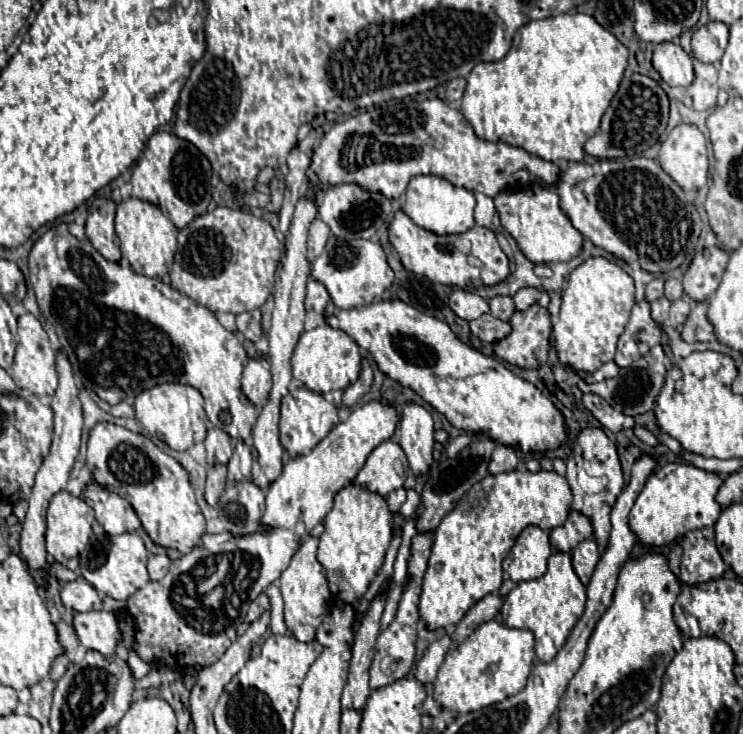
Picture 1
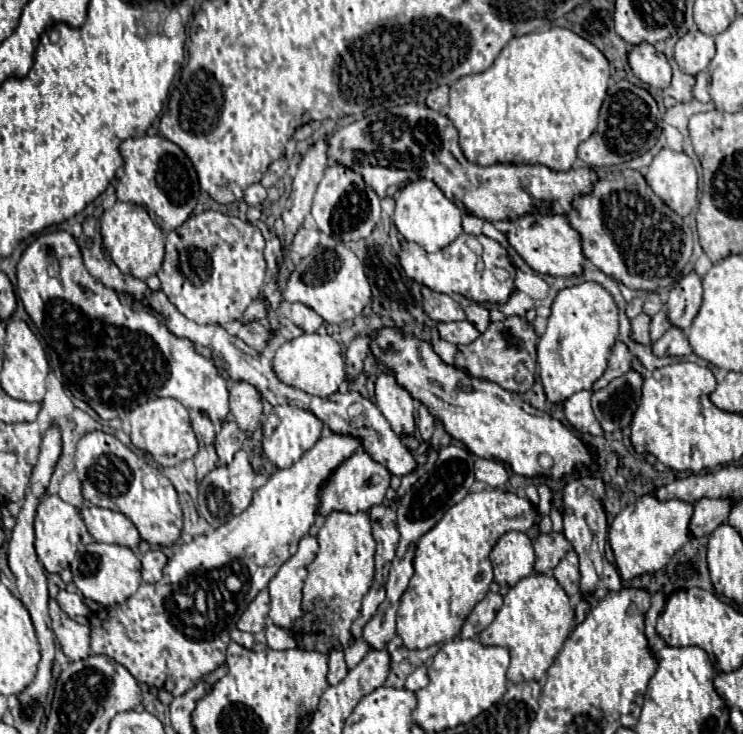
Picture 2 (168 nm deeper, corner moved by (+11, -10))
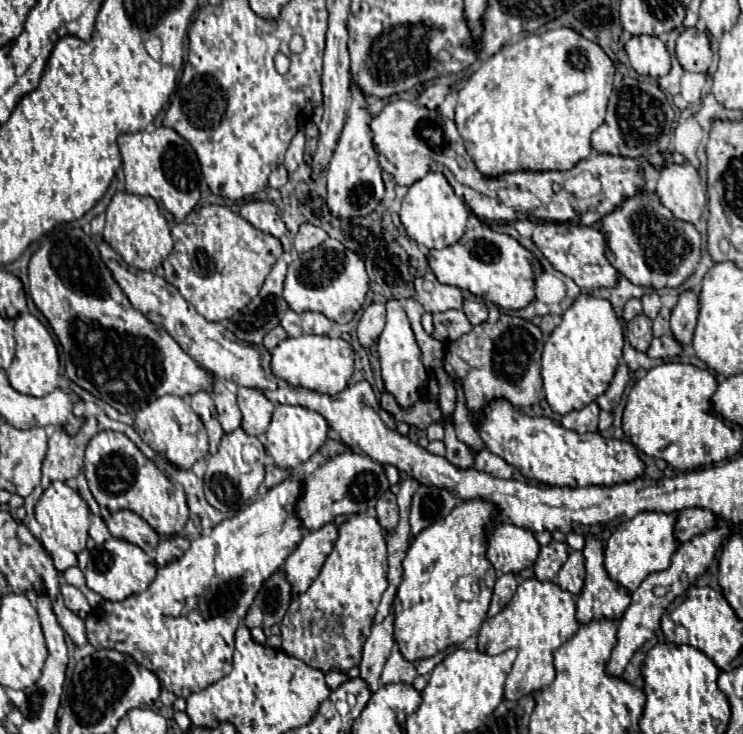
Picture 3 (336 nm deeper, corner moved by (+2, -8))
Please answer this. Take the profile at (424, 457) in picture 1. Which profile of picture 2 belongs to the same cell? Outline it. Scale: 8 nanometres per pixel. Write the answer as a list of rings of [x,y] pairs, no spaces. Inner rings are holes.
[[[384,371],[376,379],[376,405],[396,435],[414,435],[414,399]]]

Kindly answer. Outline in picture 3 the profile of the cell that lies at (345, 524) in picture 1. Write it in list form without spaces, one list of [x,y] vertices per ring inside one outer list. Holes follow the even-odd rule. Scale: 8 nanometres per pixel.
[[[351,515],[349,521],[339,525],[339,539],[319,577],[305,593],[291,601],[281,621],[283,651],[323,673],[347,671],[359,665],[363,643],[371,633],[373,617],[385,589],[387,545],[383,529],[369,515]]]

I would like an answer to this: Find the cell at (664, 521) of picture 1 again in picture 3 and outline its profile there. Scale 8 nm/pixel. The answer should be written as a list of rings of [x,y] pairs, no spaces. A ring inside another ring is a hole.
[[[639,513],[633,519],[621,523],[613,535],[609,537],[607,545],[605,545],[605,569],[607,575],[619,583],[621,587],[627,589],[627,593],[633,593],[633,589],[637,589],[637,585],[641,585],[641,581],[655,573],[655,571],[663,571],[671,565],[671,557],[677,551],[679,543],[673,537],[673,525],[677,521],[677,513]]]

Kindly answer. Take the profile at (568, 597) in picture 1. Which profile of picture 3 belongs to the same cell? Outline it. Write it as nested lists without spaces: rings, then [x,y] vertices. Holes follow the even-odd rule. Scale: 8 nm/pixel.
[[[525,579],[511,601],[495,615],[485,619],[479,631],[477,649],[489,655],[499,655],[507,649],[517,649],[517,659],[505,683],[505,699],[515,701],[525,695],[535,695],[555,679],[553,651],[577,633],[579,623],[575,619],[575,599],[569,591],[559,589],[555,583],[541,583],[537,579]]]

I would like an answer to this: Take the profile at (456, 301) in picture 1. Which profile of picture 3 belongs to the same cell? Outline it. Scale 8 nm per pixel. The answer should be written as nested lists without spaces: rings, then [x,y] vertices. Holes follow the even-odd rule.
[[[431,271],[425,273],[423,277],[415,277],[415,295],[427,313],[461,309],[463,305],[461,291],[453,285],[439,283]]]

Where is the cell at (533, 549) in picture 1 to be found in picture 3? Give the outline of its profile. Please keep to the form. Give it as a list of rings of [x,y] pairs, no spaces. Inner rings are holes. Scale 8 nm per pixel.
[[[495,521],[487,527],[487,553],[497,573],[519,573],[531,567],[539,555],[535,535],[507,521]]]

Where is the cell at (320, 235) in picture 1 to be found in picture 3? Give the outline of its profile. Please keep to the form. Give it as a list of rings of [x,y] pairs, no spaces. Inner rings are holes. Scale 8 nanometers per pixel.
[[[305,223],[305,225],[299,227],[293,245],[295,245],[295,249],[297,249],[299,253],[305,253],[305,251],[321,245],[325,239],[327,239],[327,233],[325,233],[321,227],[315,227],[315,225],[311,225],[311,223]]]

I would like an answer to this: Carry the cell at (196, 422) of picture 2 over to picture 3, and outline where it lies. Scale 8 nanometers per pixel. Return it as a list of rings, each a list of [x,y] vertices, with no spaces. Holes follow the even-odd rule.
[[[201,391],[201,393],[187,395],[187,403],[191,405],[191,409],[193,409],[193,411],[203,419],[203,421],[207,421],[207,419],[211,419],[211,417],[217,415],[217,413],[215,413],[213,399],[211,399],[211,393]]]

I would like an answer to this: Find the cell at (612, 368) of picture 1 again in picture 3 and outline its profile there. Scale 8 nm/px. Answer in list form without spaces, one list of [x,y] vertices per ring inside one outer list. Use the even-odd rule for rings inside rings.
[[[591,403],[581,411],[573,411],[565,415],[561,419],[561,427],[577,433],[589,433],[589,431],[597,431],[597,419],[599,419],[599,407],[597,403]]]

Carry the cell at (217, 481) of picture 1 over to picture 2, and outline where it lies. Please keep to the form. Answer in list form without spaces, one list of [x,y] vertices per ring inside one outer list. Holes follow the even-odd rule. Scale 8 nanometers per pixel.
[[[202,447],[202,449],[194,455],[196,481],[200,483],[212,469],[216,469],[216,463],[218,463],[218,455],[216,455],[214,447]]]

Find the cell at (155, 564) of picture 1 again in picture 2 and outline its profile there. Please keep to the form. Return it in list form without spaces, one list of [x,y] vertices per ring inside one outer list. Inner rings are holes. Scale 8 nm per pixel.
[[[150,549],[142,557],[142,581],[144,583],[158,583],[162,579],[162,567],[166,565],[166,555],[160,549]]]

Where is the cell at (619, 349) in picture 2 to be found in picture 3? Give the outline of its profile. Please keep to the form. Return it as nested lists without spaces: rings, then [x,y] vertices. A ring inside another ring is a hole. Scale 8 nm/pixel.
[[[621,363],[619,369],[617,369],[617,373],[615,373],[615,377],[613,377],[613,381],[611,381],[611,385],[609,385],[609,389],[605,391],[605,395],[601,395],[597,399],[599,409],[601,411],[613,411],[619,405],[621,395],[625,391],[627,383],[629,383],[629,369],[627,369],[625,363]]]

